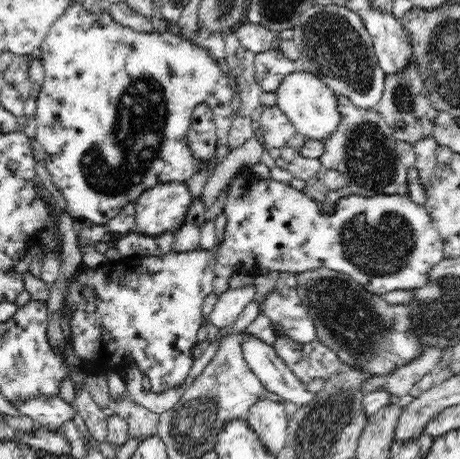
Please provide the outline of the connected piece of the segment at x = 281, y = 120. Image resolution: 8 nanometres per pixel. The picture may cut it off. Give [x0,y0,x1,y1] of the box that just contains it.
[258,105,296,149]

